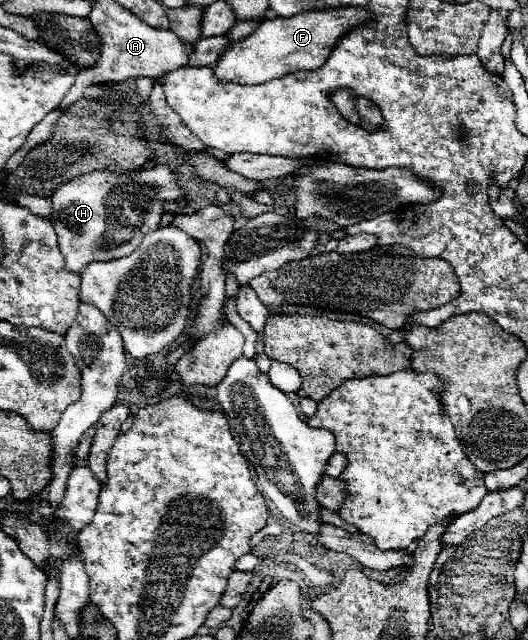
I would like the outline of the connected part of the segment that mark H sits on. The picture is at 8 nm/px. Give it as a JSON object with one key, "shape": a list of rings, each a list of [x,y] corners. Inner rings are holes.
{"shape":[[[152,166],[136,172],[122,172],[122,176],[114,176],[114,172],[92,172],[90,176],[78,176],[78,180],[70,180],[64,186],[58,186],[52,196],[52,224],[58,234],[60,250],[66,258],[66,268],[72,272],[82,272],[90,262],[106,262],[114,258],[128,256],[134,248],[140,246],[146,232],[152,232],[160,226],[160,216],[164,214],[166,202],[178,202],[184,196],[184,188],[178,182],[176,172],[170,166]]]}

